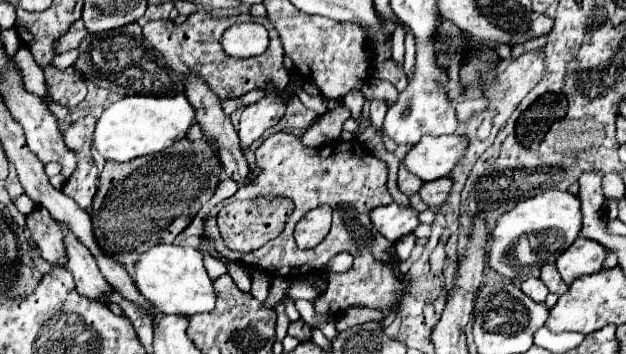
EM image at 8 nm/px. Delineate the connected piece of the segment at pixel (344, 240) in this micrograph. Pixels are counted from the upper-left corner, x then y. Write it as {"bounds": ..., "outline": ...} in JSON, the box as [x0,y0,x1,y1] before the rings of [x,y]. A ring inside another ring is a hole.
{"bounds":[203,132,405,314],"outline":[[[277,132],[273,136],[269,136],[261,146],[259,150],[255,152],[255,158],[257,158],[257,166],[261,168],[261,174],[257,176],[257,182],[253,182],[253,186],[241,186],[229,200],[217,204],[203,220],[203,226],[205,226],[205,236],[211,238],[215,242],[215,250],[221,252],[223,256],[227,256],[229,260],[233,262],[241,262],[245,266],[257,266],[257,268],[263,268],[271,274],[307,274],[307,272],[325,272],[325,264],[339,252],[351,252],[355,256],[355,264],[351,270],[343,272],[343,274],[329,274],[329,286],[327,290],[323,292],[323,296],[319,296],[317,300],[313,300],[315,304],[315,310],[321,312],[321,314],[337,314],[337,310],[347,310],[355,304],[363,304],[367,308],[373,308],[373,310],[391,310],[399,304],[401,300],[401,294],[405,290],[405,280],[401,280],[397,276],[397,270],[395,266],[389,266],[389,262],[385,262],[385,258],[389,258],[387,250],[393,246],[393,242],[381,238],[381,234],[377,234],[377,230],[373,230],[373,224],[369,222],[369,210],[377,208],[377,206],[385,206],[385,204],[391,204],[393,198],[387,190],[387,164],[379,158],[375,158],[363,144],[359,144],[359,140],[335,140],[335,142],[329,142],[321,148],[307,148],[303,146],[303,142],[295,136],[295,134],[289,134],[289,132]],[[257,198],[289,198],[293,200],[295,204],[295,210],[293,214],[289,216],[283,232],[267,242],[261,250],[257,252],[249,252],[249,254],[243,254],[243,252],[233,252],[229,250],[223,240],[221,240],[221,234],[217,230],[217,214],[221,210],[221,206],[227,205],[227,202],[233,202],[233,200],[257,200]],[[321,204],[329,204],[333,208],[333,224],[331,224],[331,230],[329,230],[329,236],[315,248],[311,250],[299,250],[295,240],[293,240],[293,228],[295,224],[311,210],[311,208],[317,208]]]}

